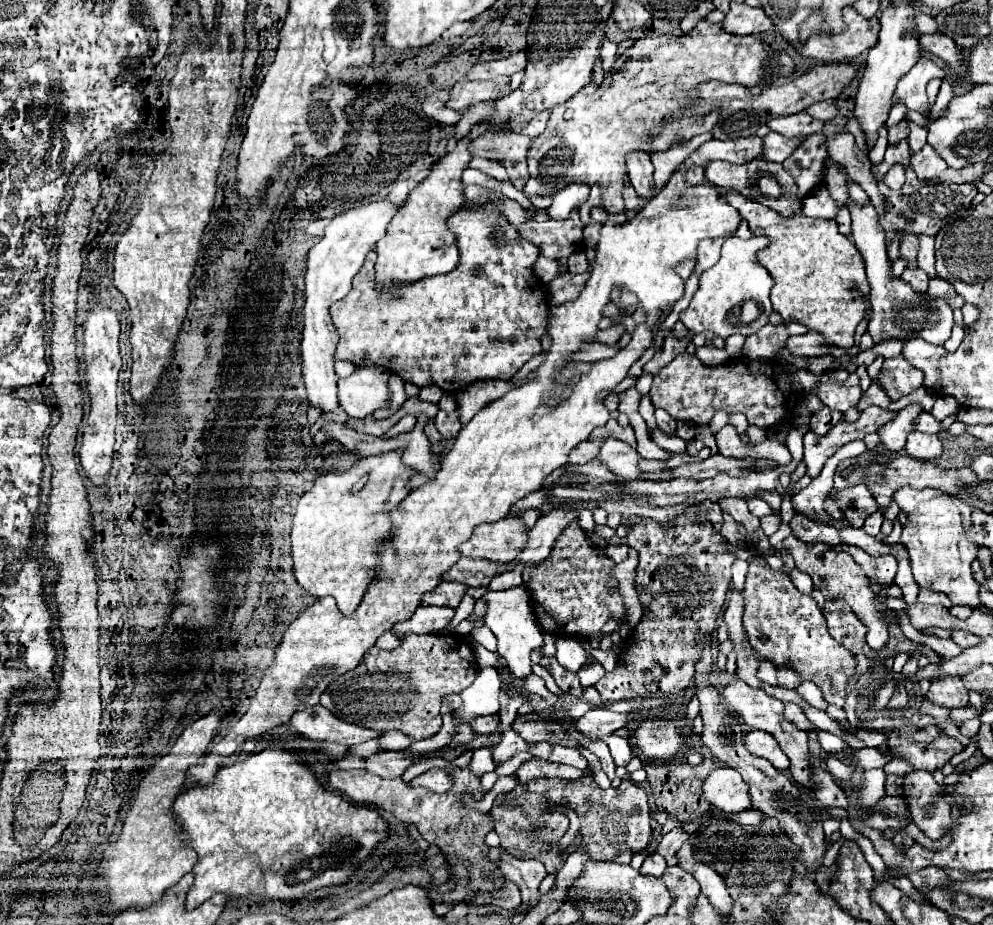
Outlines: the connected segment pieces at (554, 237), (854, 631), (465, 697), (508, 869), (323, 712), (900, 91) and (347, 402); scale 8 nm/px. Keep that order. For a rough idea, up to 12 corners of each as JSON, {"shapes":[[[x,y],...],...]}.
{"shapes":[[[526,208],[522,238],[552,260],[582,250],[578,208],[566,220]],[[826,600],[828,632],[854,656],[868,628],[848,604]],[[478,668],[472,686],[460,692],[464,706],[456,720],[476,716],[500,708],[498,672]],[[500,858],[504,876],[518,884],[522,904],[540,902],[546,868],[540,860]],[[324,706],[290,720],[310,740],[362,744],[384,732],[348,724]],[[922,58],[901,78],[894,102],[930,114],[926,84],[946,76],[932,60]],[[358,366],[338,380],[352,418],[388,408],[388,370]]]}

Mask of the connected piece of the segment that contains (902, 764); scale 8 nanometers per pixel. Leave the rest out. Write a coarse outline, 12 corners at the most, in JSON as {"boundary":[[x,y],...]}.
{"boundary":[[894,758],[884,766],[886,775],[905,776],[914,768],[905,760]]}

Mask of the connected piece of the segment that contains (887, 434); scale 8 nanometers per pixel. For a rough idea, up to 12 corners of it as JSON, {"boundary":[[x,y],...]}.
{"boundary":[[908,404],[880,428],[882,444],[902,450],[924,408]]}

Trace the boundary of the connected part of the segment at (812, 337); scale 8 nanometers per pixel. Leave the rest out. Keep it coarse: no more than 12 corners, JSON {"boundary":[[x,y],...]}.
{"boundary":[[818,332],[790,336],[786,348],[796,356],[824,356],[828,342]]}

